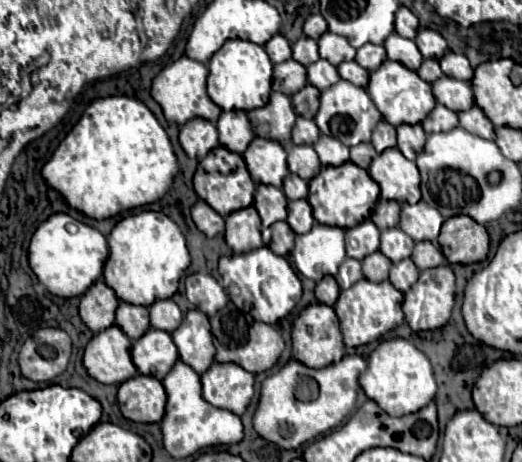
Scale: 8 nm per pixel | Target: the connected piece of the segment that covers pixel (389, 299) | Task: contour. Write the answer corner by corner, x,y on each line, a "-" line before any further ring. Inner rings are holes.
366,278
358,280
358,284
350,286
348,290
340,292
338,302
334,304
334,312
340,320
340,328
344,334
344,344
348,348
356,348
362,344
368,344
372,340
378,340
392,328
400,326
404,322
404,312
402,312
402,292
396,290
388,280
384,282
370,282

